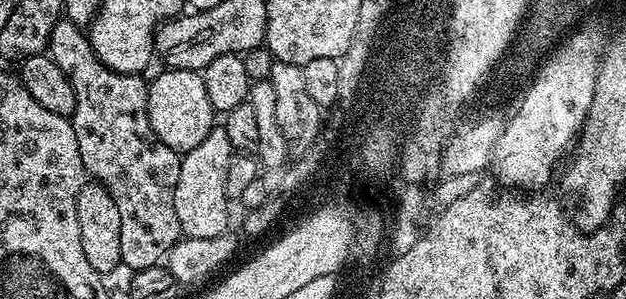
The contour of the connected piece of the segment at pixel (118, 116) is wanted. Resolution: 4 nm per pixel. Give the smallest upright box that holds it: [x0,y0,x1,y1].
[48,18,182,272]

